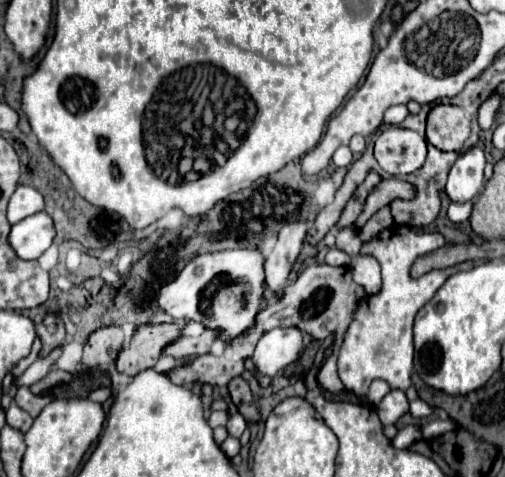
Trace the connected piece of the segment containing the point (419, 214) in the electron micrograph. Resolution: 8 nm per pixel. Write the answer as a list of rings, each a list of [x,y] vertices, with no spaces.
[[[428,146],[428,160],[424,162],[424,166],[418,172],[414,172],[414,180],[406,180],[416,190],[414,198],[411,200],[396,199],[389,205],[396,224],[424,228],[438,216],[440,211],[440,194],[438,192],[440,192],[440,188],[444,188],[446,176],[456,158],[458,158],[456,152],[440,152],[438,148]]]

